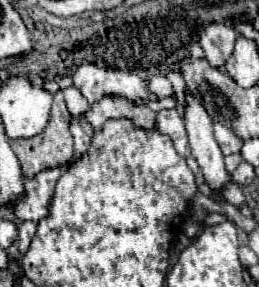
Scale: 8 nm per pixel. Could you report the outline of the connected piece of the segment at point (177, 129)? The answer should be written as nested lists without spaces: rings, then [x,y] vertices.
[[[160,110],[156,116],[156,128],[170,136],[178,154],[182,154],[184,158],[190,154],[188,148],[188,136],[186,136],[186,128],[184,128],[184,120],[178,116],[176,110]]]

